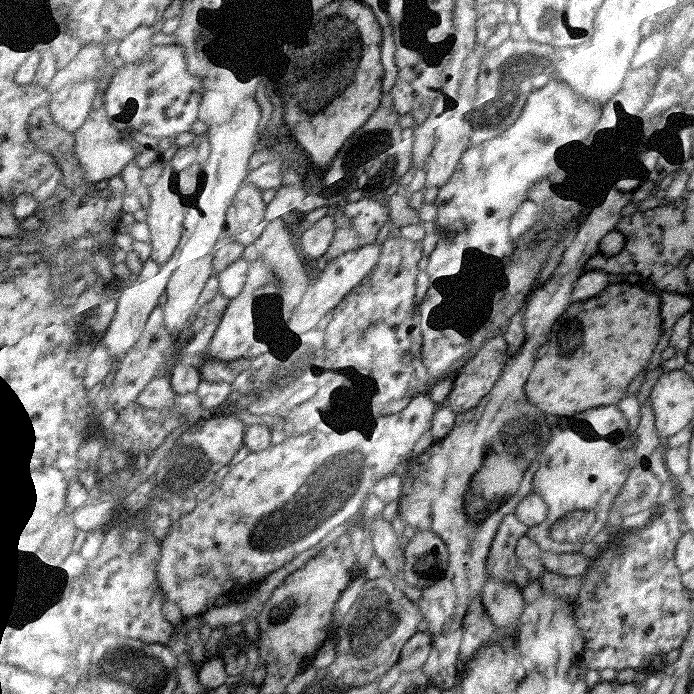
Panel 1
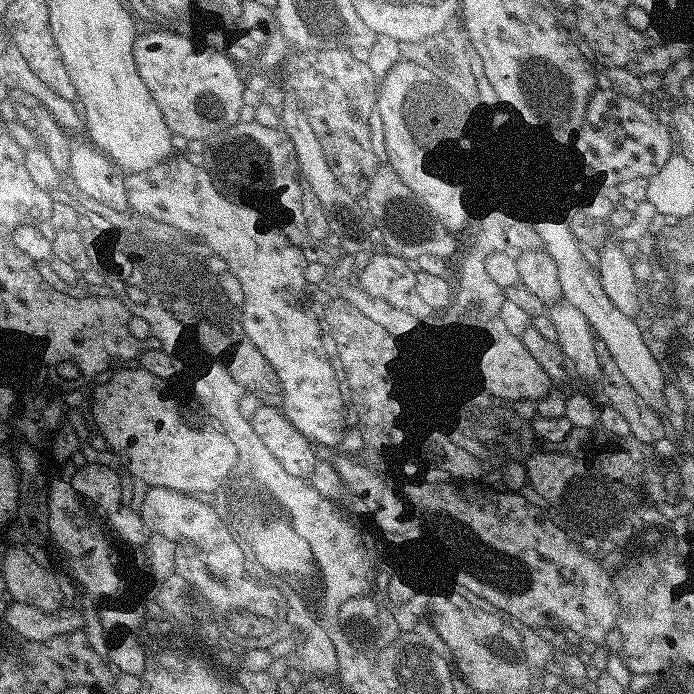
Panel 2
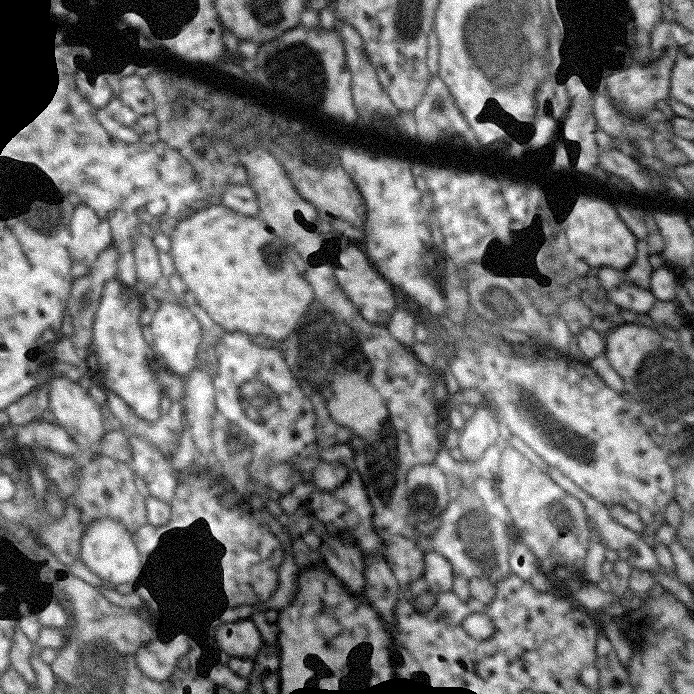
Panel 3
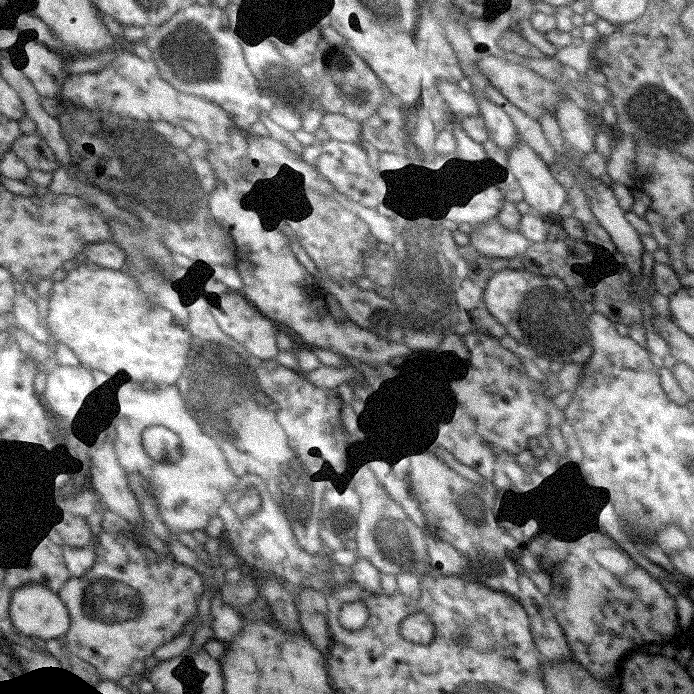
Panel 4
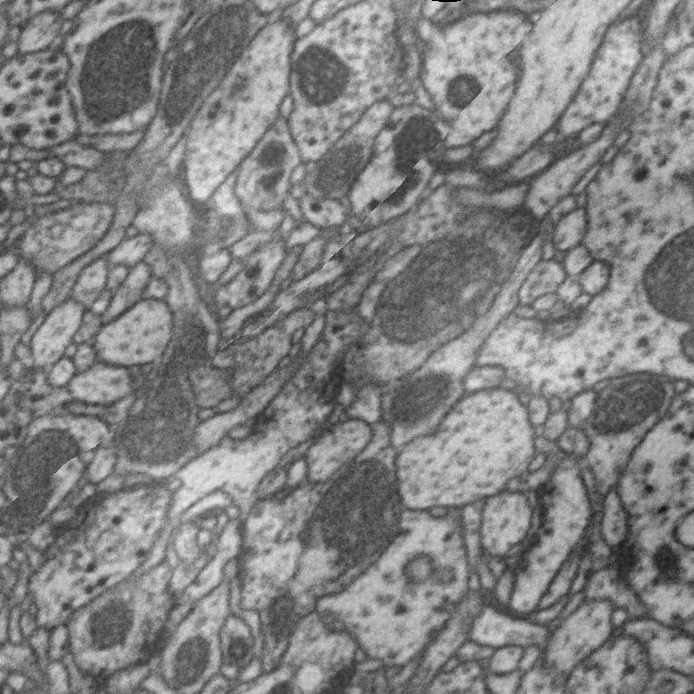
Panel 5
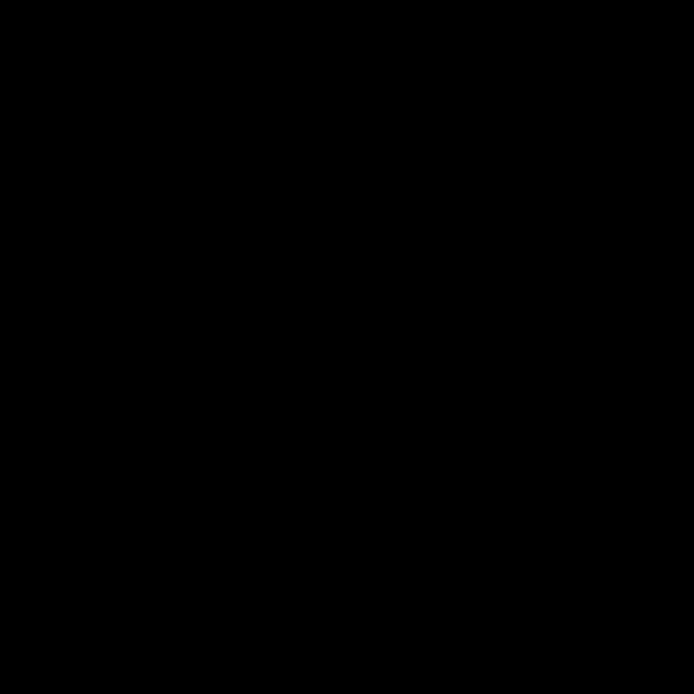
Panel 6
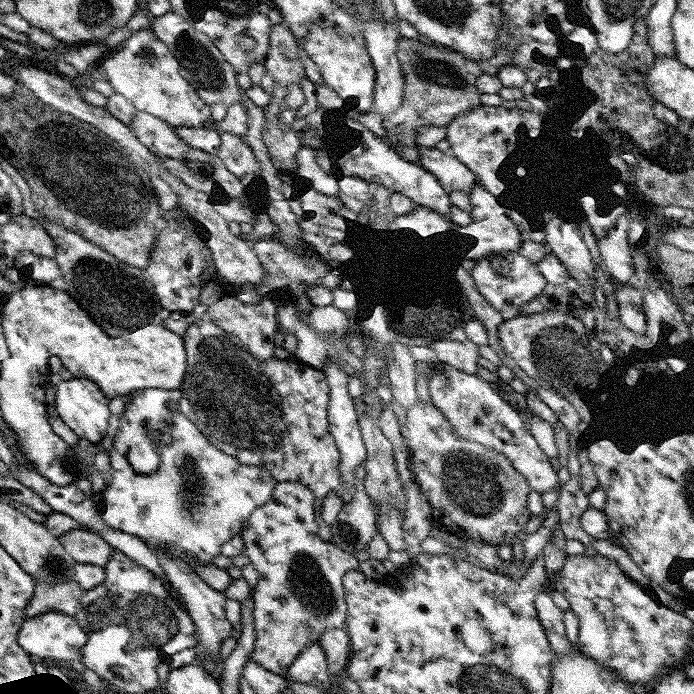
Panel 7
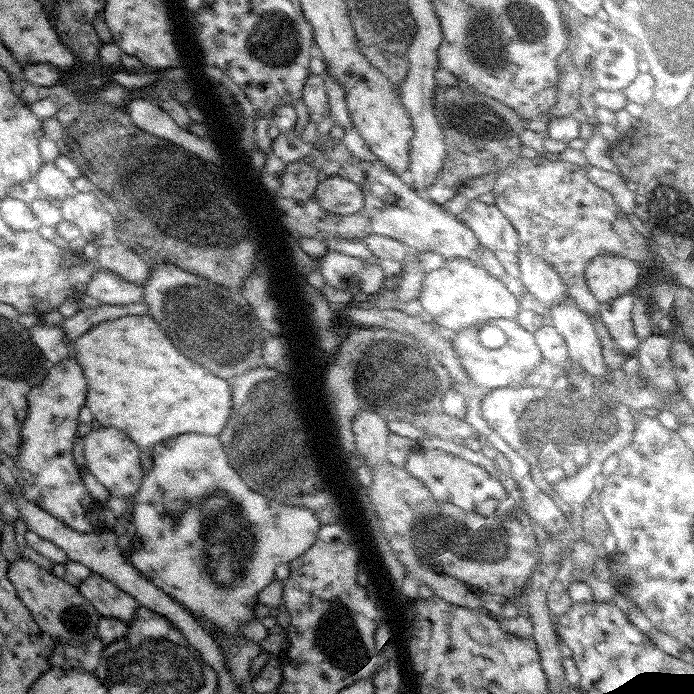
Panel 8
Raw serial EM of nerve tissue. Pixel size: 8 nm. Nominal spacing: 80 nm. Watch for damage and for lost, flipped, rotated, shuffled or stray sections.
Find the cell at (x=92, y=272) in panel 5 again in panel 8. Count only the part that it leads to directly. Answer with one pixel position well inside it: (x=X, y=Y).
(x=543, y=281)

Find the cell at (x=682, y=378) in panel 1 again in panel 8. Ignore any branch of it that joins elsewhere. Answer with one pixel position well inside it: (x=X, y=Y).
(x=110, y=456)

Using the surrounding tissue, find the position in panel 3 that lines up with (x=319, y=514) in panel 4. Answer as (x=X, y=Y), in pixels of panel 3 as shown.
(x=404, y=495)

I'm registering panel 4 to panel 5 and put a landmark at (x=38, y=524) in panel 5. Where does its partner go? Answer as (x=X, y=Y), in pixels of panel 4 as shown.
(x=529, y=353)

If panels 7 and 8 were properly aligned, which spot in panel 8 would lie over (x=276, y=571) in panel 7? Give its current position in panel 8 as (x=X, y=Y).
(x=309, y=619)

